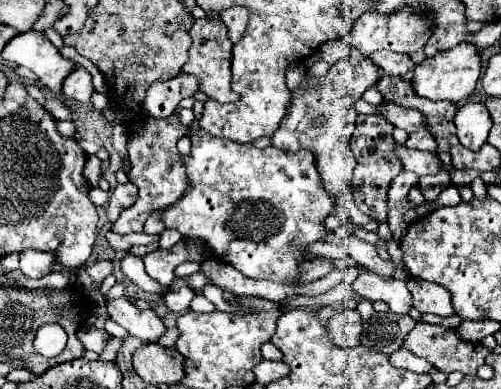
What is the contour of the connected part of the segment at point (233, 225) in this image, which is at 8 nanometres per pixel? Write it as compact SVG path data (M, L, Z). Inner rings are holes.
M204 129L194 131L190 139L192 151L190 155L182 157L182 163L186 167L186 177L190 179L192 189L180 197L178 203L166 207L160 213L166 229L176 229L186 239L202 241L218 255L218 259L238 269L244 277L300 285L302 263L310 255L304 251L304 247L326 239L330 231L324 227L324 219L334 213L336 205L336 201L322 189L322 179L318 177L310 149L300 149L296 153L274 149L272 145L258 149L252 143L218 139Z

